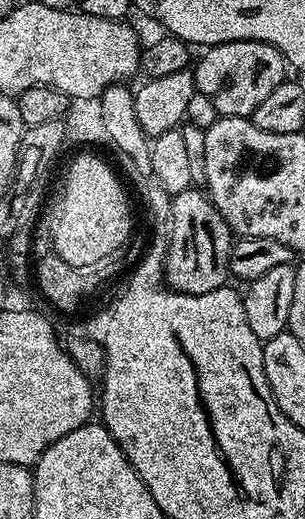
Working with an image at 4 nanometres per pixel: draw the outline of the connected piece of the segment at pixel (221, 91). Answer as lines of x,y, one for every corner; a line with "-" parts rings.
235,40
234,42
226,42
225,44
211,45
205,52
208,53
197,62
196,68
194,64
196,90
202,94
206,94
206,98
210,98
210,102
214,102
214,110
218,110
220,117
251,117
252,112
258,110
258,106
262,106
262,102
266,102
266,98
270,98
270,94
274,94
277,86
284,83
286,79
286,73
284,73
286,61
284,56
277,48
270,46
266,42

